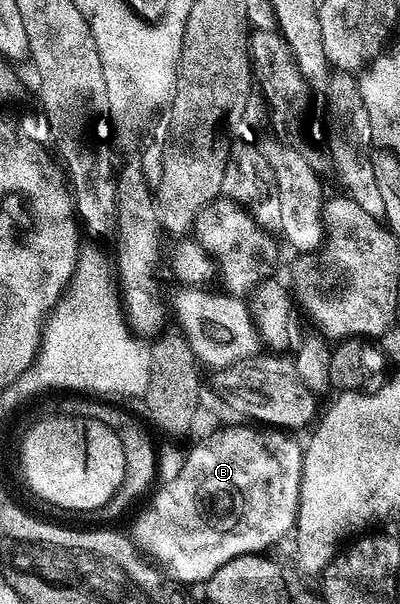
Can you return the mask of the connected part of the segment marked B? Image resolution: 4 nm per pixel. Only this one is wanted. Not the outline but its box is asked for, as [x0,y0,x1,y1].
[130,424,304,583]

